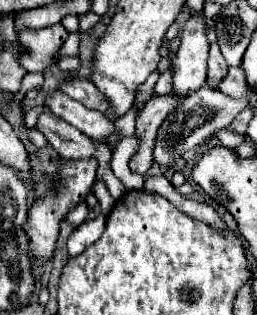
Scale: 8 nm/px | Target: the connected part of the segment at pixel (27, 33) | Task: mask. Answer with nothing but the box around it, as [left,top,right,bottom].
[18,24,66,72]

